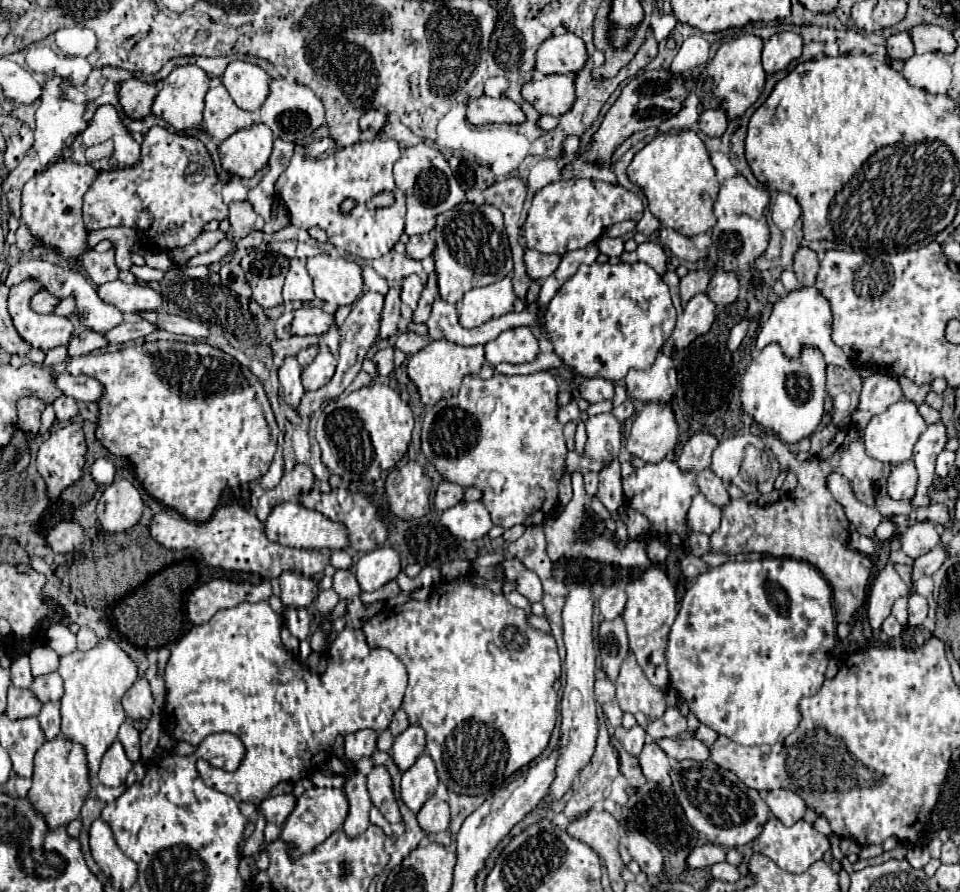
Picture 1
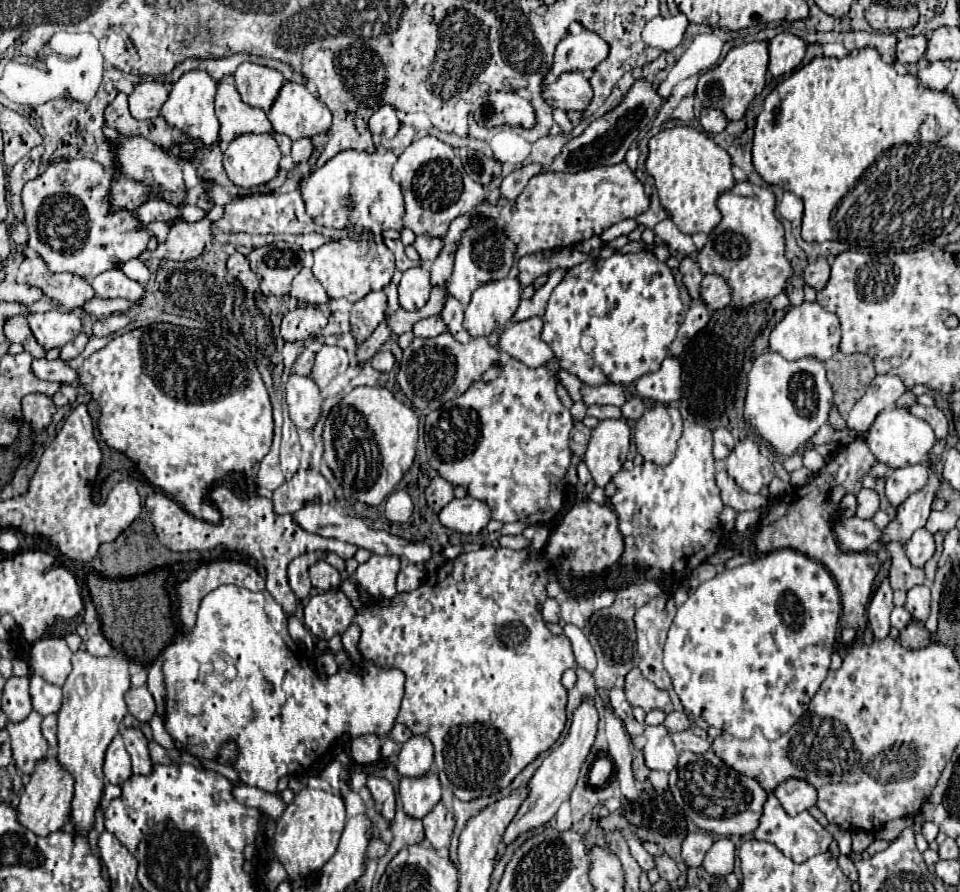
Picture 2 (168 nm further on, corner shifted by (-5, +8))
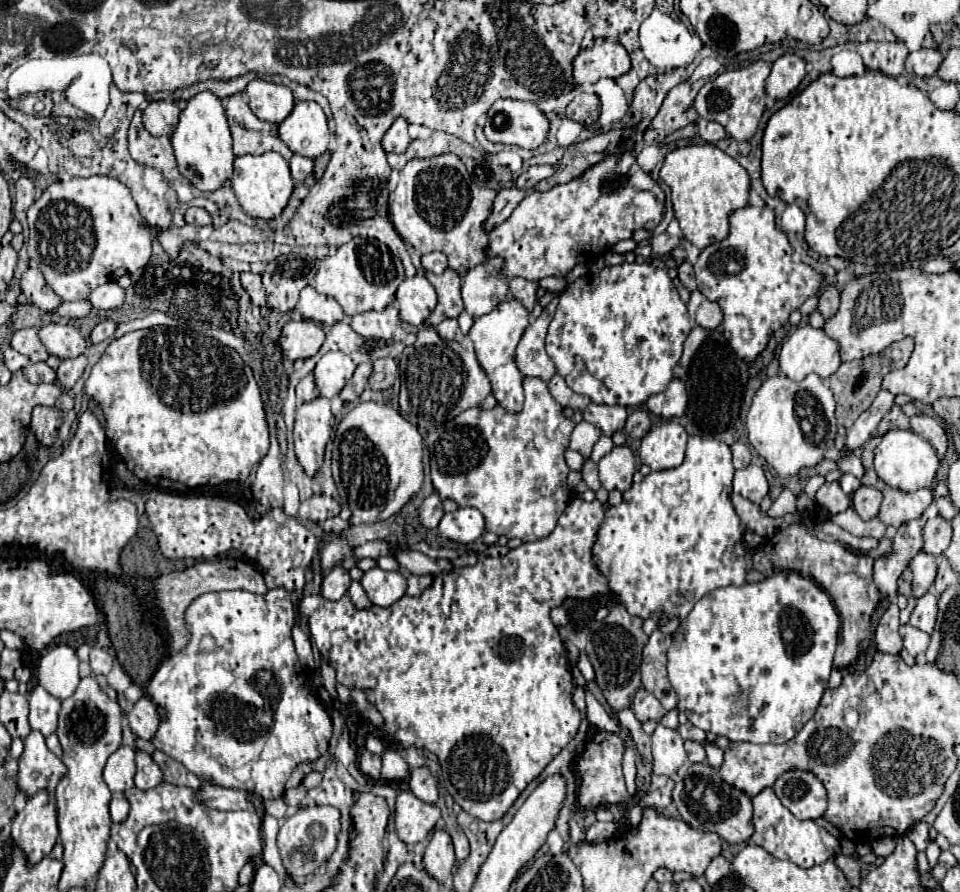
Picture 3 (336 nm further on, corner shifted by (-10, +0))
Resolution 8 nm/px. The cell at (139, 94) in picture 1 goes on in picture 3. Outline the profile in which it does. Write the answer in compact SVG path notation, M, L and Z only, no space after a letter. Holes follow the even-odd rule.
M151 101L143 109L143 125L151 135L171 135L179 117L179 107L173 101Z

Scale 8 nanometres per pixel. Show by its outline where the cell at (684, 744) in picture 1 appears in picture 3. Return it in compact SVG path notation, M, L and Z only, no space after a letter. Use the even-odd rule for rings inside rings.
M685 741L685 751L687 751L687 759L691 763L703 763L705 761L705 749L703 743L697 741Z

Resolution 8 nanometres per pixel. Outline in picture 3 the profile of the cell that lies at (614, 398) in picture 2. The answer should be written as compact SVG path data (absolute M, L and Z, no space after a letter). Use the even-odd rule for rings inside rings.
M589 403L583 411L583 419L601 427L603 435L613 435L615 431L623 429L625 419L627 419L627 409L623 405Z

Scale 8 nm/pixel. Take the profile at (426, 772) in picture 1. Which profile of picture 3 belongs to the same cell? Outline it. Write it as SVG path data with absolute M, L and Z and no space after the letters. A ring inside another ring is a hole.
M401 791L395 807L395 827L405 843L423 841L439 821L441 811L437 805L423 803L411 791Z

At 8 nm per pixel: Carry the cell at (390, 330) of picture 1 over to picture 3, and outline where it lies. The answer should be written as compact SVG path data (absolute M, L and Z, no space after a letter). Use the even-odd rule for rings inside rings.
M371 361L357 365L357 369L355 369L353 377L347 381L347 385L345 385L345 387L343 387L343 391L341 391L343 401L355 401L355 399L359 399L359 395L363 393L365 385L367 385L369 375L371 375L371 367L373 367L373 363L371 363Z

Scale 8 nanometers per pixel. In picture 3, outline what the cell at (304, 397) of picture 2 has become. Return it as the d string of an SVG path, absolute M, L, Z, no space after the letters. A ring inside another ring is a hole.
M319 395L295 411L295 453L307 475L315 475L323 463L323 451L331 435L331 403Z

